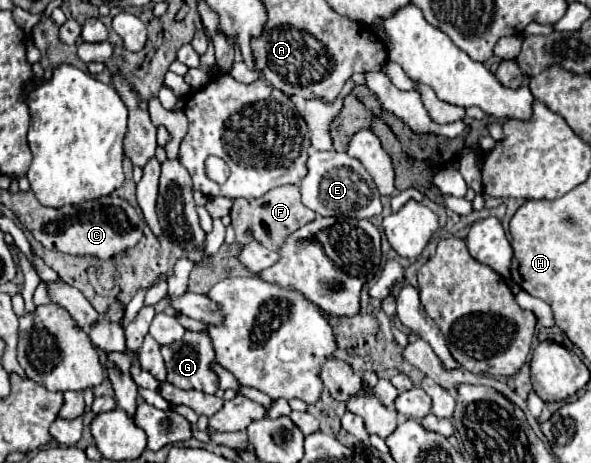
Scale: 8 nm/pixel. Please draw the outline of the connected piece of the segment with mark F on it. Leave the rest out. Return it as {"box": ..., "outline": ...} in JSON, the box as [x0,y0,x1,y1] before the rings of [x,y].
{"box":[231,186,315,250],"outline":[[[279,186],[275,190],[269,190],[265,196],[253,198],[253,200],[237,198],[233,200],[233,208],[231,208],[231,224],[237,234],[237,244],[245,246],[251,240],[257,240],[269,250],[279,250],[283,240],[291,232],[309,224],[313,218],[315,218],[315,212],[307,210],[307,206],[303,206],[301,202],[299,186]]]}

